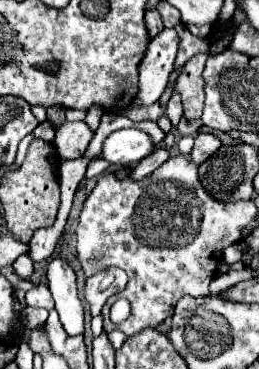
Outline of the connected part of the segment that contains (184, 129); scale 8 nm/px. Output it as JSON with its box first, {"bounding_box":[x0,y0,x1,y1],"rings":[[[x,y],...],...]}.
{"bounding_box":[178,117,202,135],"rings":[[[182,117],[180,123],[178,123],[180,135],[194,135],[200,127],[202,127],[202,121],[200,119],[186,119],[186,117]]]}

